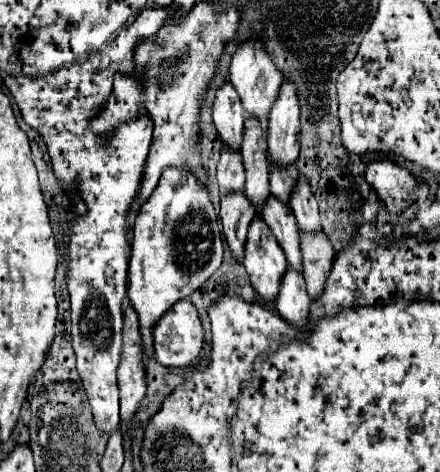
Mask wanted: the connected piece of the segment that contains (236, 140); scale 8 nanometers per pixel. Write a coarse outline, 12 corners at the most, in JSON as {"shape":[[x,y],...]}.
{"shape":[[227,81],[213,123],[227,147],[241,149],[245,111]]}

